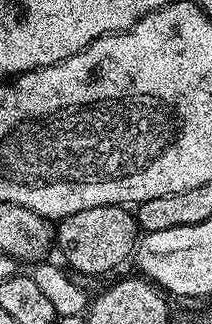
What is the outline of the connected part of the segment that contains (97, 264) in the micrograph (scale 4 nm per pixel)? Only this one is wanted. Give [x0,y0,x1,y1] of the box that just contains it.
[56,205,140,274]

